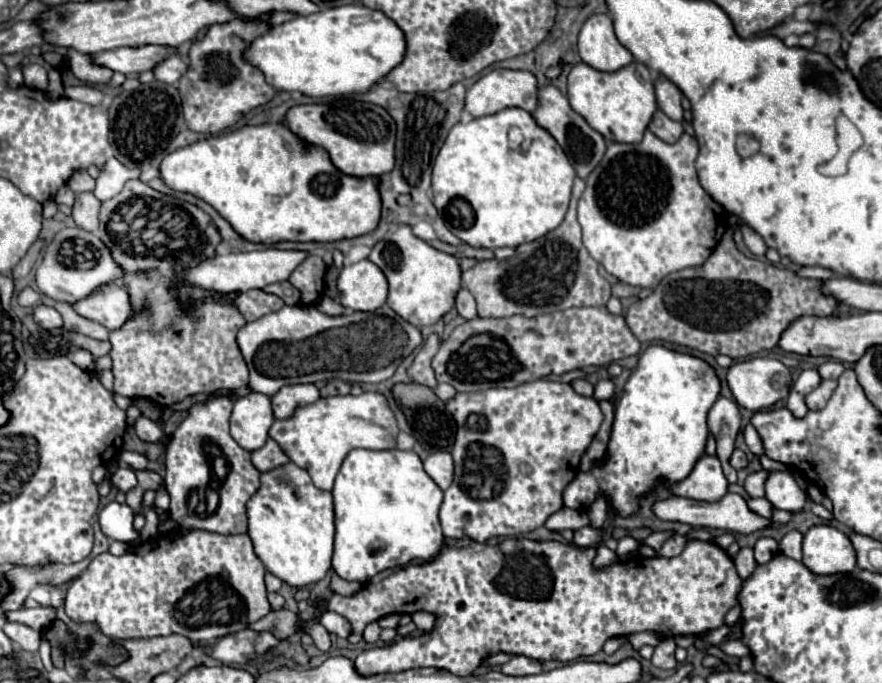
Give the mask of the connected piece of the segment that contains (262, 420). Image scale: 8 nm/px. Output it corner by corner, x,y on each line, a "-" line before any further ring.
250,393
236,399
230,415
230,435
242,449
260,449
266,439
270,425
274,423
270,397
262,393

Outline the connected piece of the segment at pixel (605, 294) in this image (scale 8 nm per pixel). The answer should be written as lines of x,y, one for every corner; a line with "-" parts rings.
576,177
570,209
558,229
550,231
538,241
520,245
516,255
506,261
478,261
472,269
462,273
462,285
476,299
478,317
510,317
518,313
536,317
570,307
606,305
610,299
610,283
598,273
598,263
582,245
582,229
576,221
576,203
582,193
584,181

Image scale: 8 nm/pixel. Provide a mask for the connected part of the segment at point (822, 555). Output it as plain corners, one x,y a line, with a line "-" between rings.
814,525
804,535
802,563
818,575
850,573
856,567
854,547
842,531
832,525

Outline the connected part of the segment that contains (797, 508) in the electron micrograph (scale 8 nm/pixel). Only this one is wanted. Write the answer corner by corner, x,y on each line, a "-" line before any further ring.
772,471
766,481
766,499
774,509
784,509
790,513
800,513
806,503
806,491
796,483
788,471

